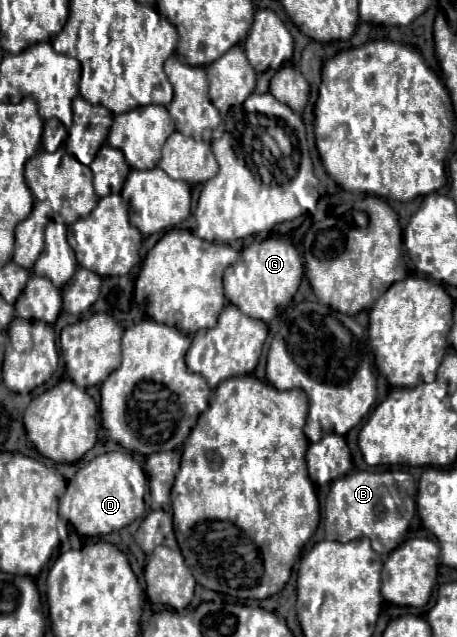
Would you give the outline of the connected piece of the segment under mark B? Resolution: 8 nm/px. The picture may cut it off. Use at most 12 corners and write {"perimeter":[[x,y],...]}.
{"perimeter":[[411,473],[333,481],[329,541],[371,539],[387,555],[415,515]]}

